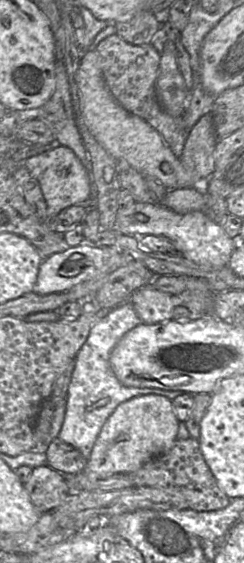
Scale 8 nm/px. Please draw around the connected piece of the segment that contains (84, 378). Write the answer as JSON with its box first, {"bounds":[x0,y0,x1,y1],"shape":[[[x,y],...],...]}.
{"bounds":[58,301,185,460],"shape":[[[129,301],[116,306],[91,328],[86,342],[76,356],[75,368],[68,388],[65,418],[58,438],[78,449],[87,460],[104,423],[118,405],[141,395],[160,395],[173,400],[185,393],[159,388],[128,387],[114,375],[110,365],[112,350],[127,332],[141,323]]]}

